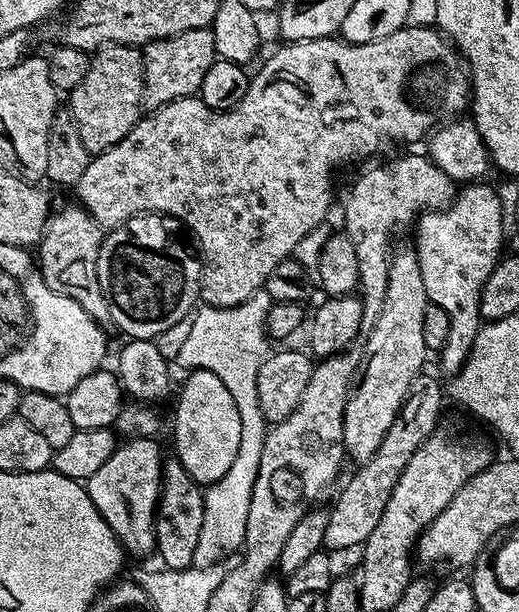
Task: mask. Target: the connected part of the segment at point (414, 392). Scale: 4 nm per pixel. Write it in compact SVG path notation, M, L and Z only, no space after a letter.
M418 374L413 379L409 388L409 397L404 406L397 413L395 422L391 422L391 430L379 444L379 450L367 463L360 465L357 473L345 484L345 489L337 496L333 508L328 509L329 521L325 531L324 547L360 549L367 538L371 538L371 530L383 518L383 508L387 506L387 500L391 498L391 492L395 490L395 484L399 482L399 474L403 474L407 462L411 462L411 454L423 446L423 442L438 431L441 420L441 392L443 396L443 384L433 376Z

